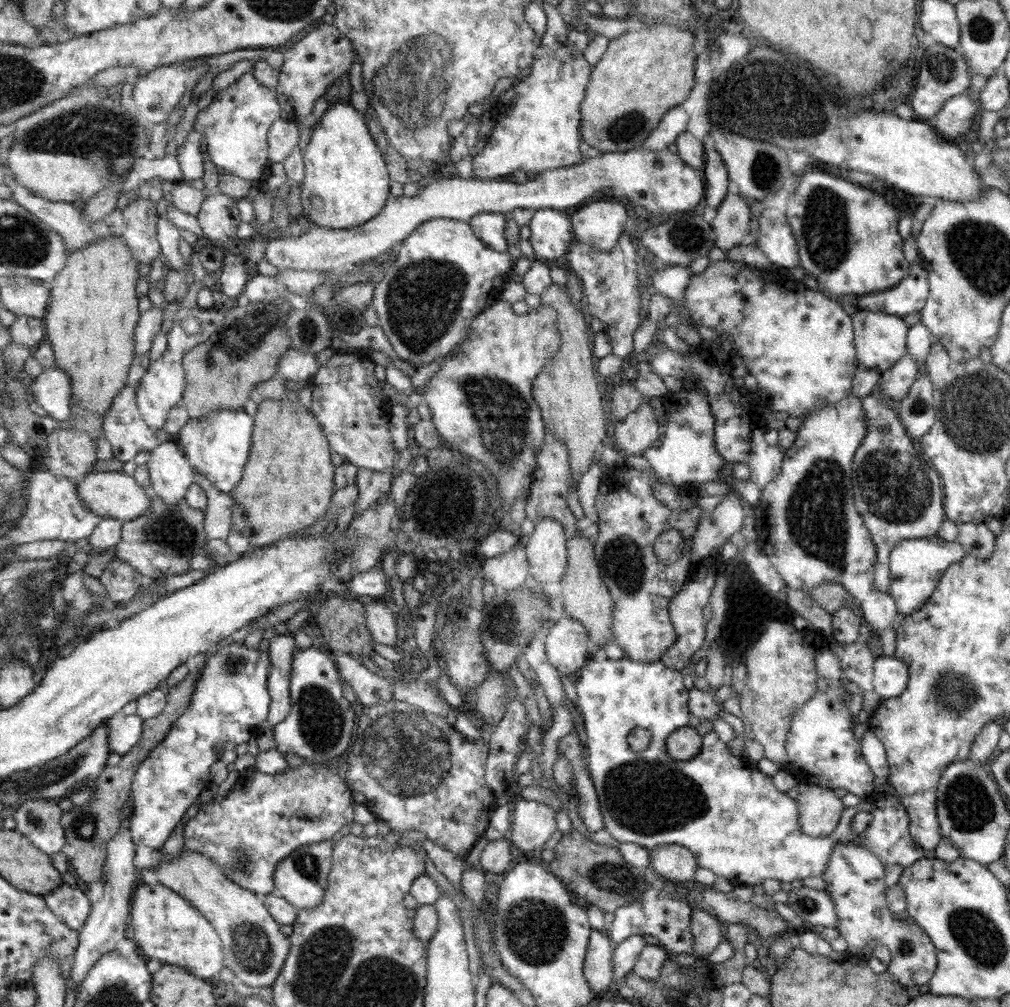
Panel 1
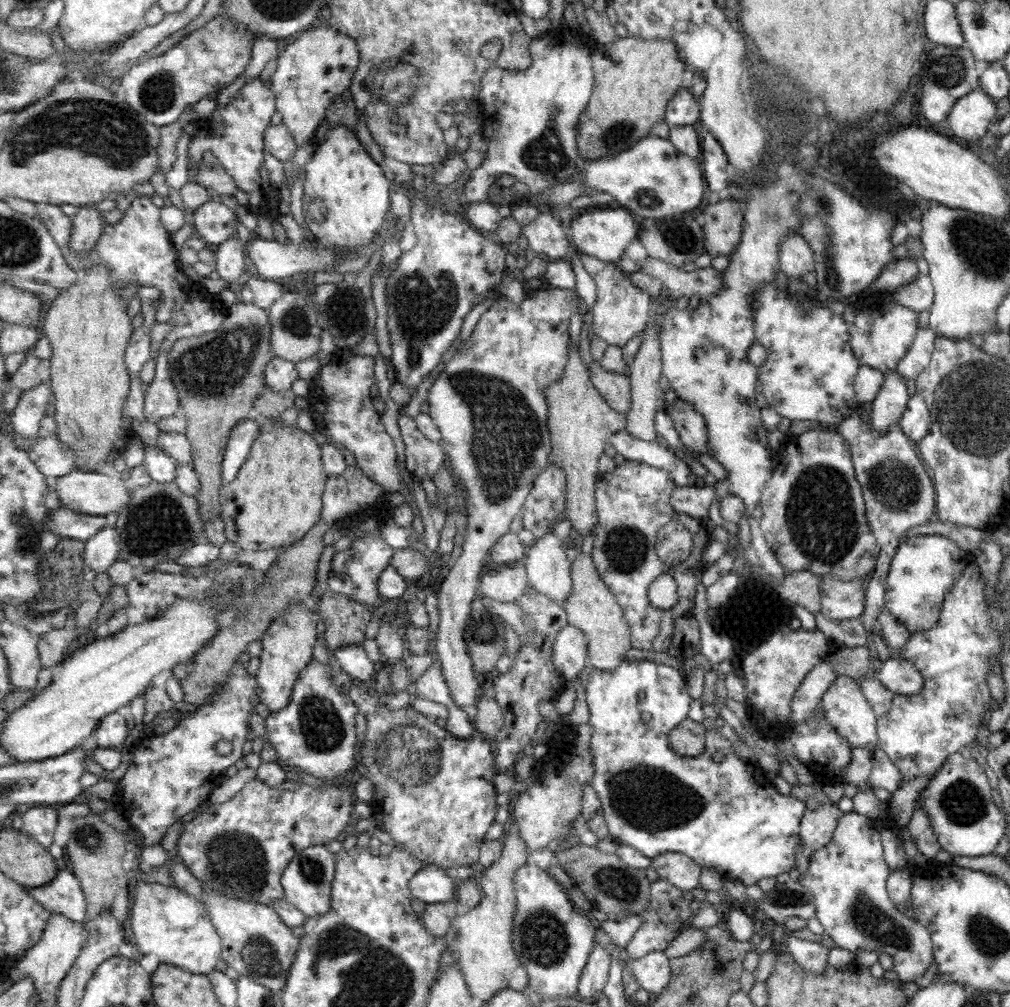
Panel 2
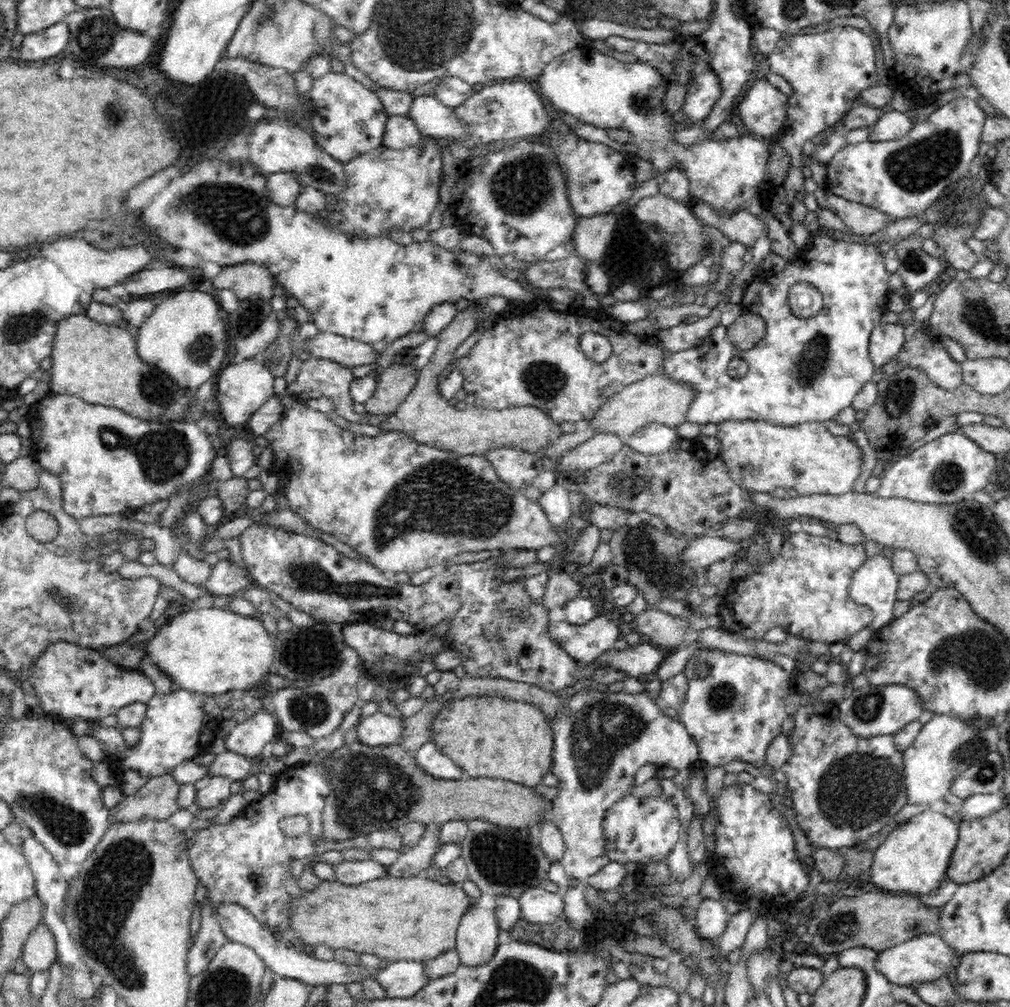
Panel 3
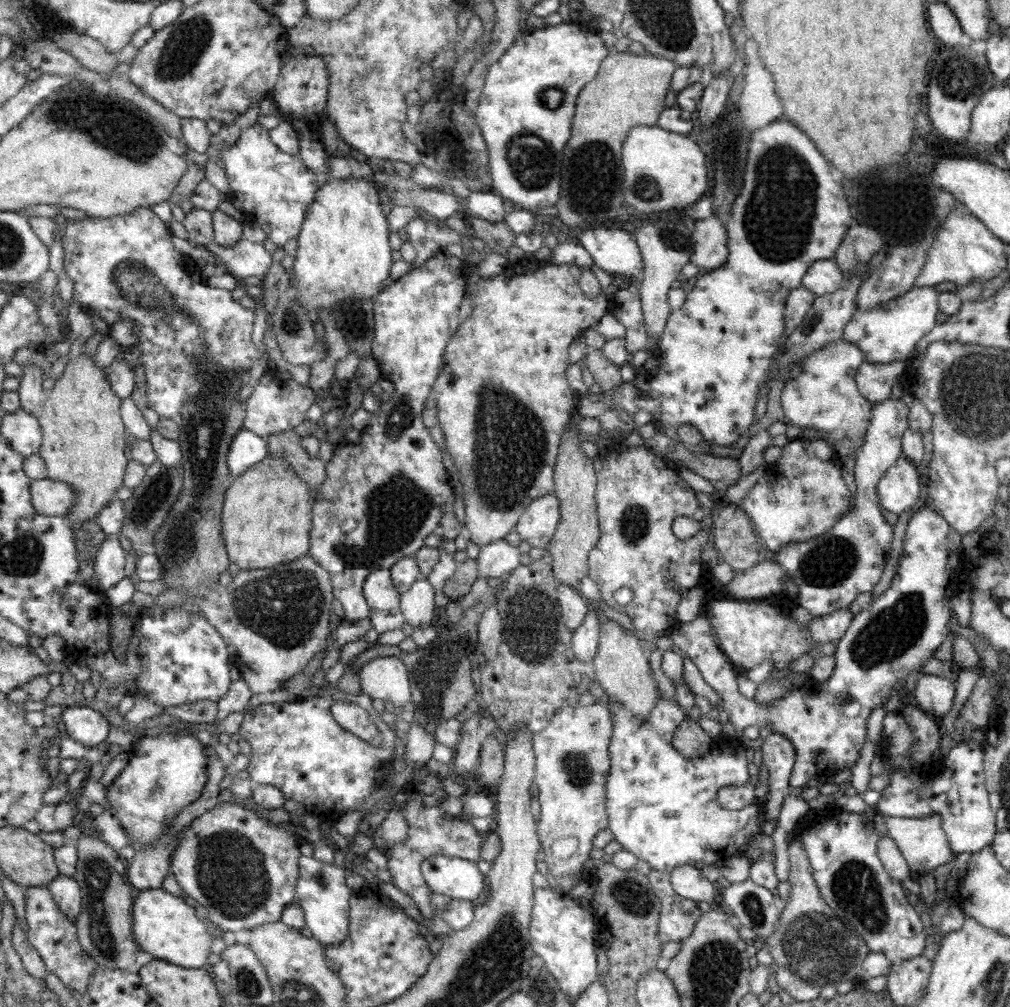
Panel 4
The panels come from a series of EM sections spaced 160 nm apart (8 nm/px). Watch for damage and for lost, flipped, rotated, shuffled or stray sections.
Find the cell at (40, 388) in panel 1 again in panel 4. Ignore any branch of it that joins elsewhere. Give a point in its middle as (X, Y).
(23, 431)

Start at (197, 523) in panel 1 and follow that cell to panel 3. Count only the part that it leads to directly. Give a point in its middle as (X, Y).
(500, 860)

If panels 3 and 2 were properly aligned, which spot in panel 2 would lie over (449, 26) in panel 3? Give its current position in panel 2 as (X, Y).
(980, 427)

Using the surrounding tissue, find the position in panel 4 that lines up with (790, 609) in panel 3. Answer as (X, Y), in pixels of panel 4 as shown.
(412, 793)

